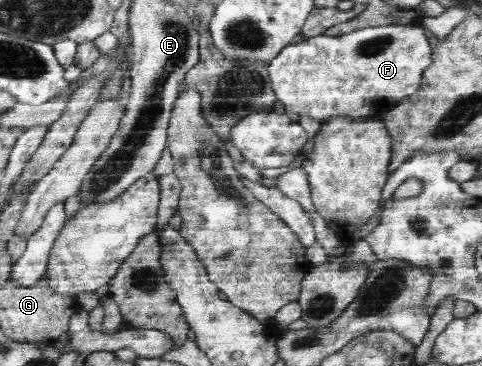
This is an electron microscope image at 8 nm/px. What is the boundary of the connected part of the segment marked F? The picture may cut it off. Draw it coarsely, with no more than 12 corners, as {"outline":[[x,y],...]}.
{"outline":[[418,21],[321,33],[268,66],[287,112],[384,114],[433,64]]}

